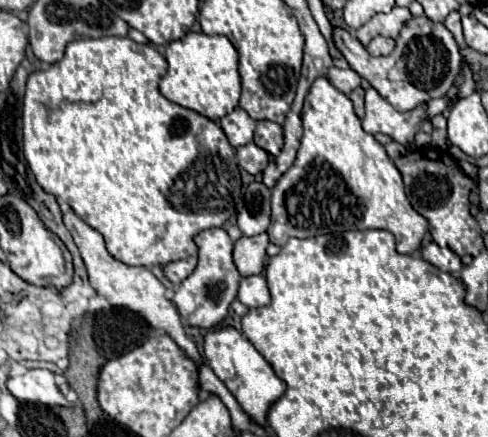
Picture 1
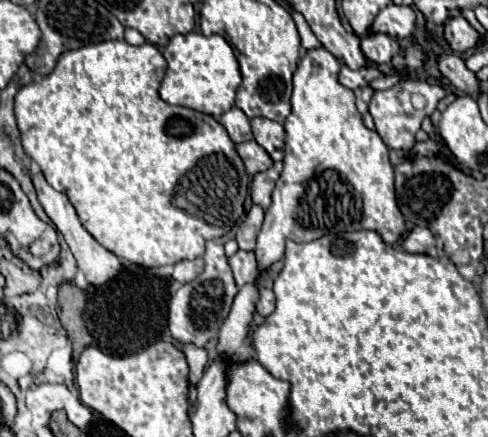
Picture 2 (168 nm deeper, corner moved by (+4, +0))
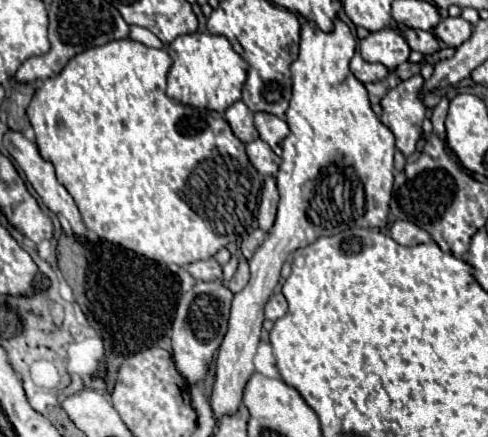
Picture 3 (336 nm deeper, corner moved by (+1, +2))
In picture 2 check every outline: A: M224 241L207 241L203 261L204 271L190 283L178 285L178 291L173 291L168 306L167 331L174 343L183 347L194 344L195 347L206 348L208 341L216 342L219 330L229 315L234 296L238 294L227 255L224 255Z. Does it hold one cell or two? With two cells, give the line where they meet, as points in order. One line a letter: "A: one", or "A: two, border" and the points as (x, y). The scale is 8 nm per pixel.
A: one

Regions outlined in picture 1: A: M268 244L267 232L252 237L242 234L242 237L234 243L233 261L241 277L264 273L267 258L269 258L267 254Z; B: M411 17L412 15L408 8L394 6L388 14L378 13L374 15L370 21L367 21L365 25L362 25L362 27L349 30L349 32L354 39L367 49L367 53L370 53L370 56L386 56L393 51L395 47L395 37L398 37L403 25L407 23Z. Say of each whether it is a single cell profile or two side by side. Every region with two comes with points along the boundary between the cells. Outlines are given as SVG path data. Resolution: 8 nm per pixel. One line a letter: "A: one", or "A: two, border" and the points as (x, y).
A: one
B: two, border (394, 39), (381, 35), (375, 36), (364, 47)

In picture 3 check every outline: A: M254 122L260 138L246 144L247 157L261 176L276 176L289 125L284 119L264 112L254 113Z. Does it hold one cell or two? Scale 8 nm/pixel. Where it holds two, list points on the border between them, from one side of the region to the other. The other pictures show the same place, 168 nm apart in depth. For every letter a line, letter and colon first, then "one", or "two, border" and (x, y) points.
A: two, border (260, 137), (269, 146), (279, 156)

